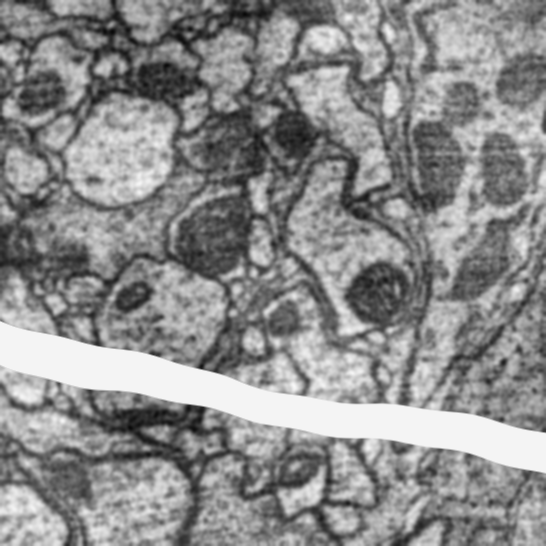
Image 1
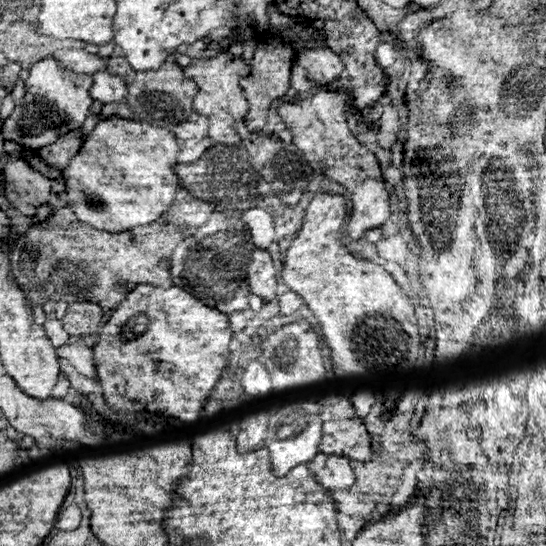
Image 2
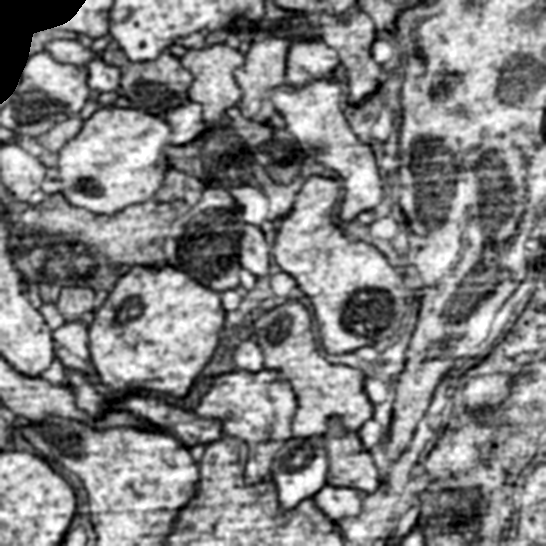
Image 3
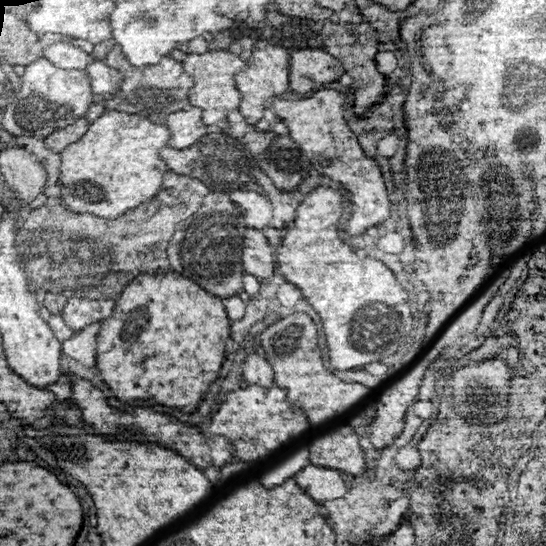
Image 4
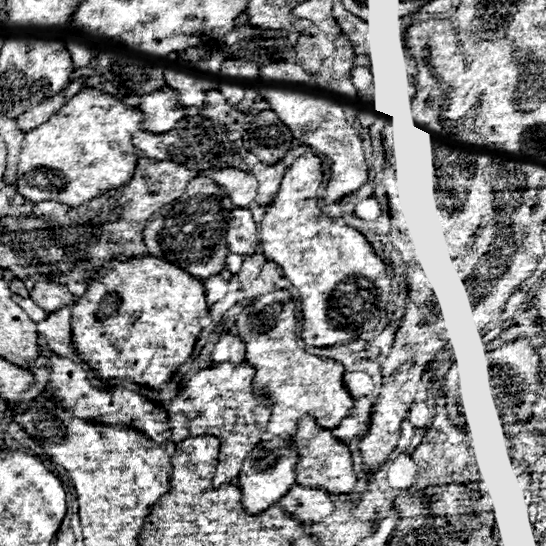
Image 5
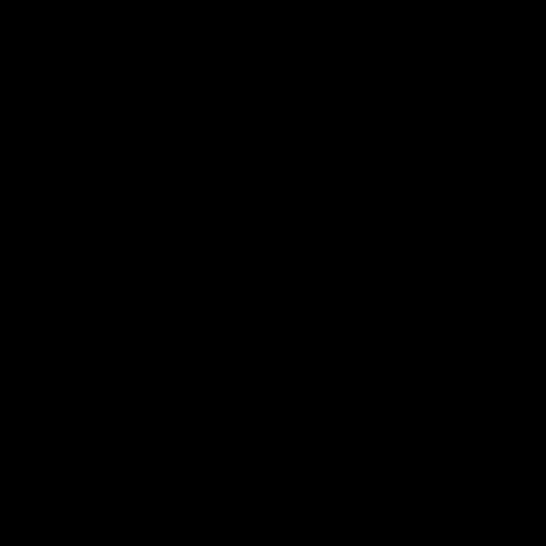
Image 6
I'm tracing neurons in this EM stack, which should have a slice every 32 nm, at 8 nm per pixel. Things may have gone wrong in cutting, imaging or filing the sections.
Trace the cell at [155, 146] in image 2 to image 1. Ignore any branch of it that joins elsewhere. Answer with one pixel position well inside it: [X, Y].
[126, 151]

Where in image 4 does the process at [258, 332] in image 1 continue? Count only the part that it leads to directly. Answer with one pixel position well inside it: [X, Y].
[257, 371]

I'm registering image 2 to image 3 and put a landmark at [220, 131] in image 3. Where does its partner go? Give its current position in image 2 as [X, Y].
[225, 148]

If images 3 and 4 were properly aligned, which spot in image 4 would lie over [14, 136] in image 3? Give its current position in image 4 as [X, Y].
[17, 140]

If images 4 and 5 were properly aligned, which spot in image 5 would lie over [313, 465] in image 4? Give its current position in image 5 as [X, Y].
[302, 486]

